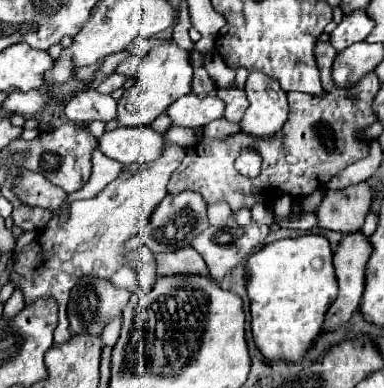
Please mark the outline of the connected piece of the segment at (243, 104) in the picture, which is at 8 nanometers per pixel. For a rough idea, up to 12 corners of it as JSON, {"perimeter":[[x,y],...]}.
{"perimeter":[[239,87],[217,89],[225,101],[225,119],[241,121],[247,111],[245,91]]}

